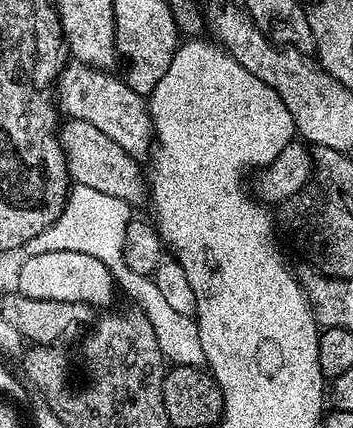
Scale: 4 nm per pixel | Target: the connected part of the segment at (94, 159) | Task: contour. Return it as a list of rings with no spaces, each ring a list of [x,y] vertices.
[[[68,119],[59,128],[60,147],[64,151],[64,160],[68,166],[68,178],[73,184],[90,189],[98,189],[98,193],[110,193],[130,205],[145,202],[146,175],[141,164],[118,141],[110,141],[102,129],[90,125],[90,121]]]

